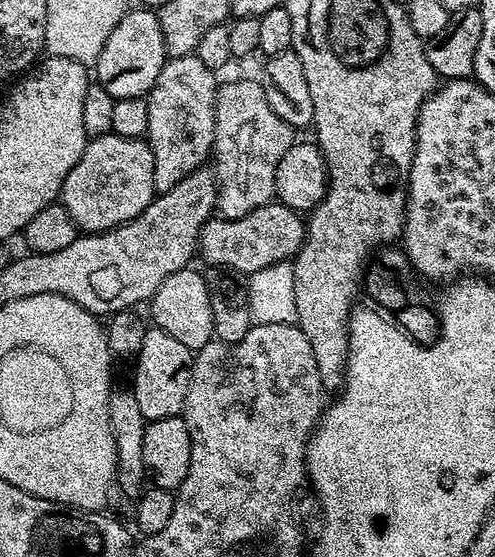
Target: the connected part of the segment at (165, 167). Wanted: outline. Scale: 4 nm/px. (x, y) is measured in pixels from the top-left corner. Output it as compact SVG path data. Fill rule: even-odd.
M186 54L180 58L168 57L161 68L161 76L157 76L157 84L153 84L151 93L147 95L149 108L149 126L145 135L146 141L151 143L153 152L153 184L156 191L172 190L185 176L204 165L203 162L212 157L215 144L215 91L217 89L216 71L210 70L197 55Z

